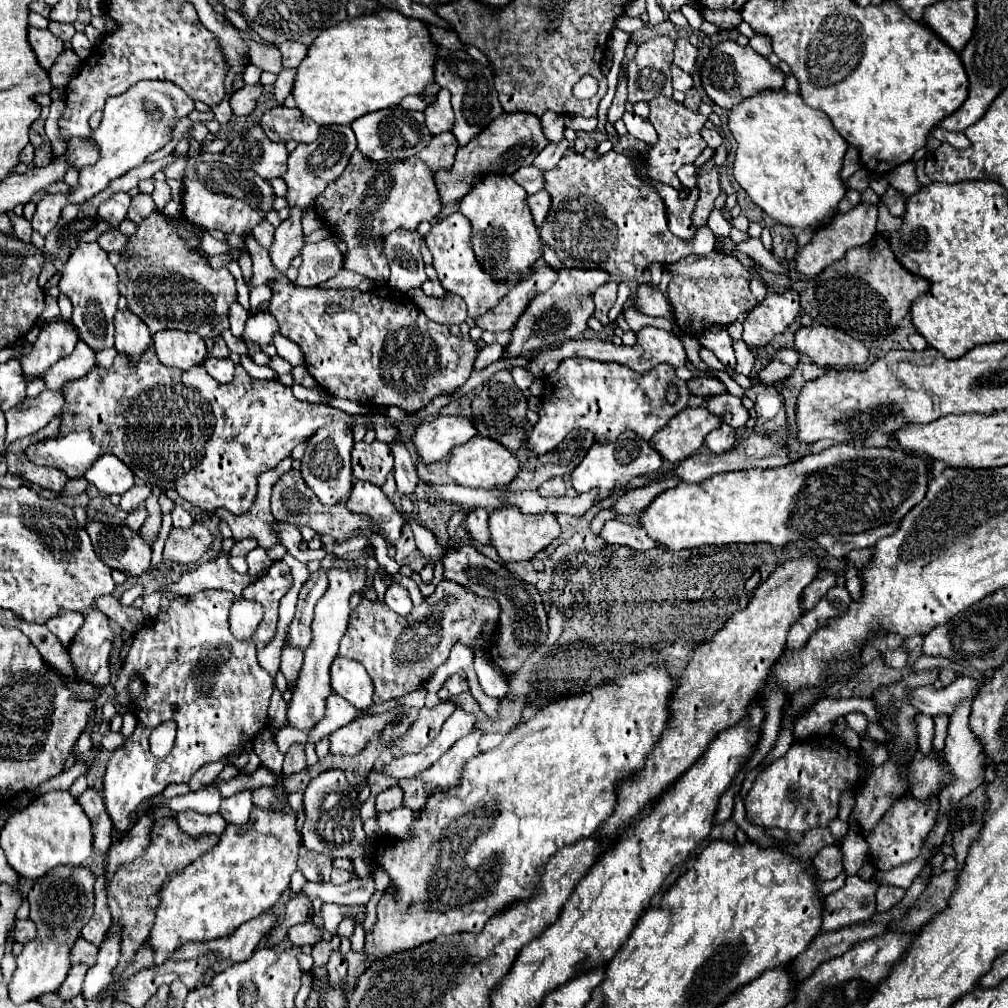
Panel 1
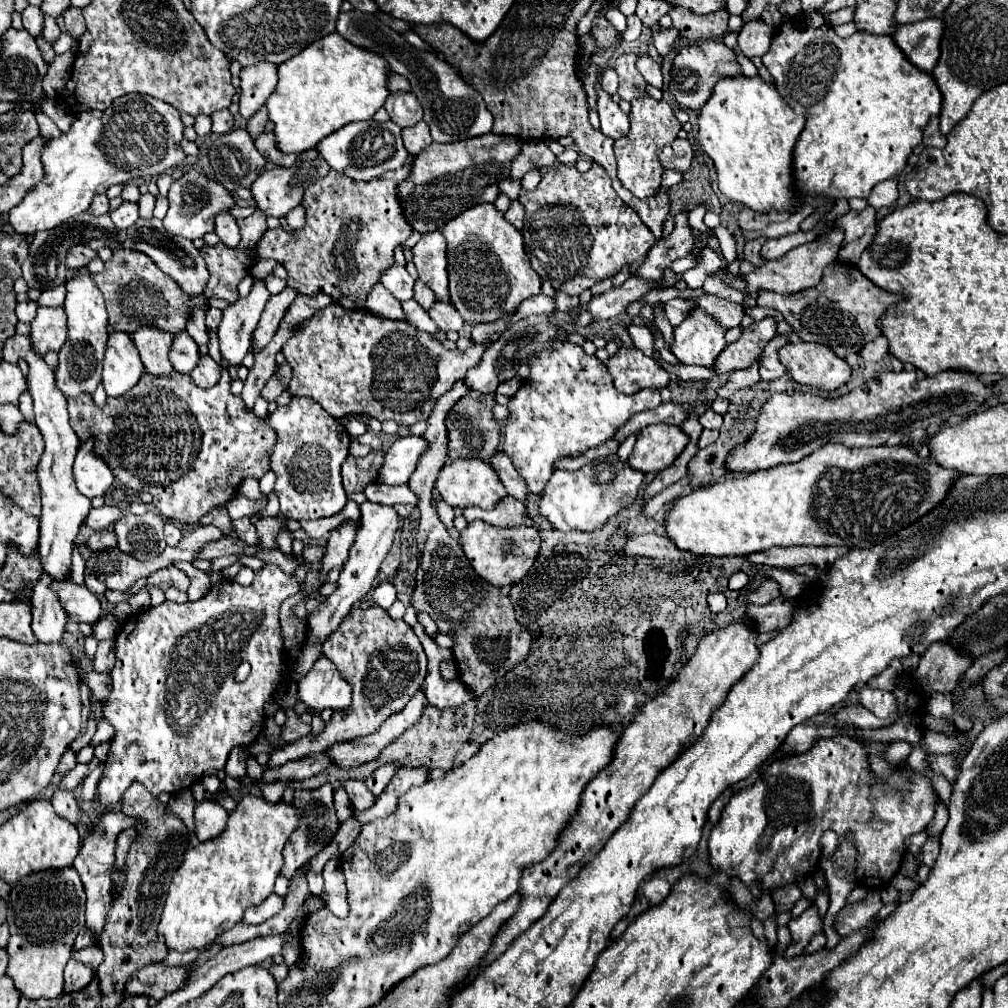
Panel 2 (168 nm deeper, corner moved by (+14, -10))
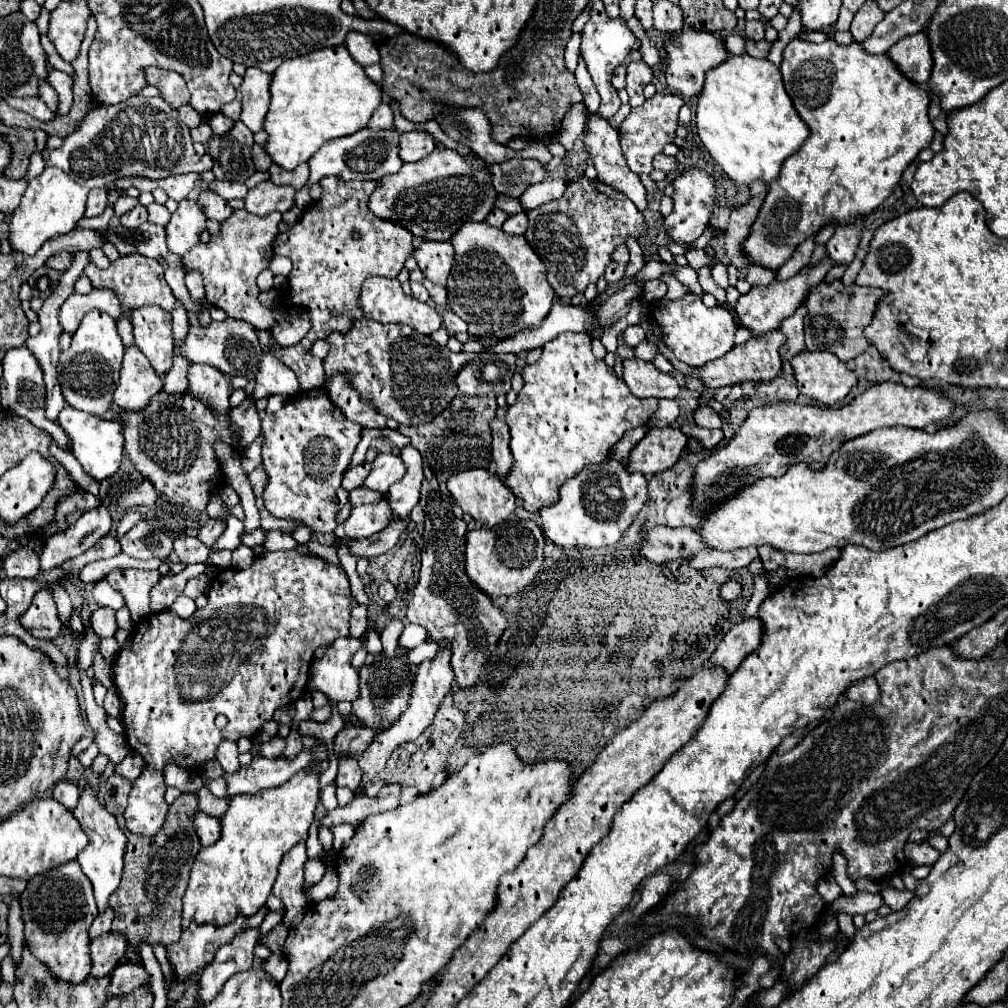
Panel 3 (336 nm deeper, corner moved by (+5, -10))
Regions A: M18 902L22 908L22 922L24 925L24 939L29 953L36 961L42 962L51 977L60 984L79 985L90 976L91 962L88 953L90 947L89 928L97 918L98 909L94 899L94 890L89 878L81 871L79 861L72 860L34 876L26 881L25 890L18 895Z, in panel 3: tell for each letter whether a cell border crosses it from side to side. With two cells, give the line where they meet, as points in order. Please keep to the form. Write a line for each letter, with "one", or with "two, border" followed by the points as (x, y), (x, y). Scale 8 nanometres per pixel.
A: one

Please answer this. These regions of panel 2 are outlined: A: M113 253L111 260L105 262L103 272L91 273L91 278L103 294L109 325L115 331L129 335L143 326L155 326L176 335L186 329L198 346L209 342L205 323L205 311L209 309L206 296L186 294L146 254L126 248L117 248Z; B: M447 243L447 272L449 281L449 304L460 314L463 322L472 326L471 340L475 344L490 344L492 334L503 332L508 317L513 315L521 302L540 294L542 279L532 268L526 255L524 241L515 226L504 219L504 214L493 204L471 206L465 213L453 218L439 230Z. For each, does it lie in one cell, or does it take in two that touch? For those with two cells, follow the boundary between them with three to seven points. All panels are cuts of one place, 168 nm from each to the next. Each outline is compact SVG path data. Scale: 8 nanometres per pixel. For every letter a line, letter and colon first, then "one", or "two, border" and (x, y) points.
A: two, border (206, 309), (200, 306), (195, 307), (185, 321), (186, 328)
B: two, border (507, 319), (499, 318), (493, 322), (475, 323), (472, 326)

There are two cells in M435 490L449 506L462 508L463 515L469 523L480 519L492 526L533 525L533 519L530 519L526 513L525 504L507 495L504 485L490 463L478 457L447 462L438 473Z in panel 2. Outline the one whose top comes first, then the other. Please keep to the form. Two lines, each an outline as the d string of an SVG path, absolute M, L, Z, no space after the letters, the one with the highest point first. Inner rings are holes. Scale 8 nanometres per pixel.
M478 457L447 462L438 473L435 490L441 494L449 506L462 509L478 507L485 511L495 509L498 502L507 495L504 485L490 463Z
M506 495L498 502L495 509L489 511L478 509L478 507L463 509L463 515L469 523L480 519L492 526L501 527L533 525L533 519L530 519L526 512L525 504L510 495Z

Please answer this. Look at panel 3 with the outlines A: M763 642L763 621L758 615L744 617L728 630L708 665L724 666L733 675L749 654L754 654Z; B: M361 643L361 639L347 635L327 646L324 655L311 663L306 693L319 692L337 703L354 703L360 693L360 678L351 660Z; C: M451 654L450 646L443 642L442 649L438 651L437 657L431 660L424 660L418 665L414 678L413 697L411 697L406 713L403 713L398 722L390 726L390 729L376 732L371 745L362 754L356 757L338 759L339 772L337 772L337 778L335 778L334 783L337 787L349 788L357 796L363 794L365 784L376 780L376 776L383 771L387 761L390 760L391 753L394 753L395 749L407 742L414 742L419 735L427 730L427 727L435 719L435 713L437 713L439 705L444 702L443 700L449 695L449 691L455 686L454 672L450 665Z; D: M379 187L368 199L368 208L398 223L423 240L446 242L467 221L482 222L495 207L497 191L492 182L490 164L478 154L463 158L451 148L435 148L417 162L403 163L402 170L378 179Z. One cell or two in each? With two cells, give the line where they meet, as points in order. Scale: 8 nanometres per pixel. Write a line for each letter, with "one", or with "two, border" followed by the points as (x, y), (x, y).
A: one
B: one
C: two, border (356, 757), (355, 761), (362, 774), (362, 786), (359, 791), (353, 793)
D: one

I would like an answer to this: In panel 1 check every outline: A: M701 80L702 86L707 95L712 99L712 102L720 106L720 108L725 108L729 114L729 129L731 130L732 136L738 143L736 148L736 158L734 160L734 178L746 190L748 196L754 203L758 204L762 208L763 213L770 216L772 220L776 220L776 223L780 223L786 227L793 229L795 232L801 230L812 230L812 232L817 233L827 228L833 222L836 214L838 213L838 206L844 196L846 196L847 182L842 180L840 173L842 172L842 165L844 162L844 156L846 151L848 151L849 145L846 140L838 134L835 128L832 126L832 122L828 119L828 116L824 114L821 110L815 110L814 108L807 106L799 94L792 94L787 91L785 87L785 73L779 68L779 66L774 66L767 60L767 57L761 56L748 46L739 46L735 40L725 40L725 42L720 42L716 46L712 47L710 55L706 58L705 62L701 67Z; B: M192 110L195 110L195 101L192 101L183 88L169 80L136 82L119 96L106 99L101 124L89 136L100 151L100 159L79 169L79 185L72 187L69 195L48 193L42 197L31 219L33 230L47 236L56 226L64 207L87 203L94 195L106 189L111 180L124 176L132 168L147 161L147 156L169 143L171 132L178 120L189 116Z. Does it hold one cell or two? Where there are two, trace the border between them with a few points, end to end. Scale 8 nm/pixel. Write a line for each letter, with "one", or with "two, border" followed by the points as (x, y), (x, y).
A: two, border (785, 89), (770, 89), (746, 97), (734, 105), (728, 112)
B: one

